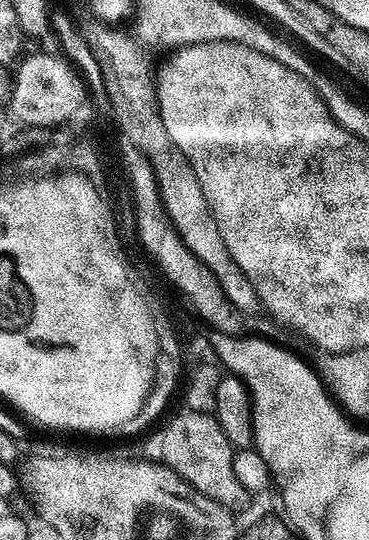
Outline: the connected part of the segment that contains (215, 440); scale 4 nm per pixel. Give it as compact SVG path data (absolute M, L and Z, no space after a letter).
M184 410L182 414L163 431L163 444L159 447L160 453L163 454L161 456L163 466L173 469L189 486L197 489L205 497L217 501L222 507L238 509L245 506L247 502L252 502L252 495L242 487L241 481L237 481L237 473L233 473L233 457L236 450L229 445L229 437L221 433L221 425L216 421L214 414L201 415L189 410Z

